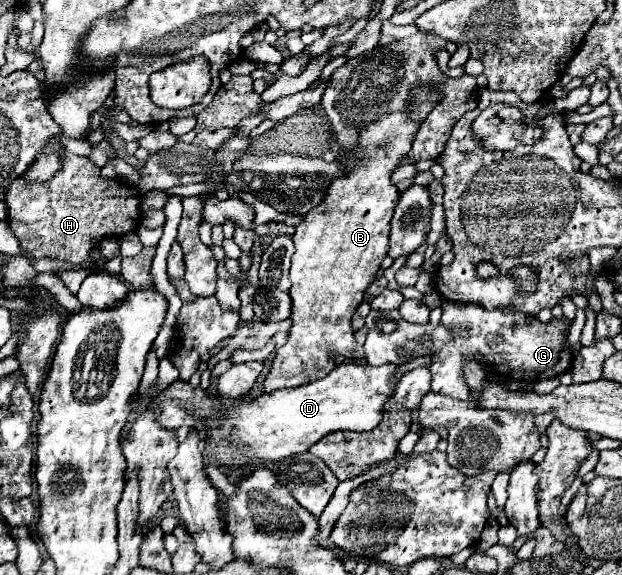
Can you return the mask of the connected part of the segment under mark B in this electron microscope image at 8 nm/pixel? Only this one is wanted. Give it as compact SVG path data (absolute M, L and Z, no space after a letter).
M429 85L415 87L411 91L413 101L413 113L407 117L405 113L391 113L369 125L361 133L361 149L349 151L349 159L353 161L353 169L343 179L337 179L329 185L329 191L321 205L313 207L301 225L297 225L297 231L293 235L295 241L295 255L291 259L291 289L289 295L293 299L291 309L291 327L287 331L287 343L277 349L277 355L271 363L271 369L263 381L263 391L271 393L275 389L285 389L293 385L305 385L309 381L319 379L327 371L333 371L337 367L335 359L331 355L343 355L347 359L353 359L353 349L357 347L353 329L351 329L351 317L357 309L357 305L363 301L367 285L373 281L383 257L389 249L389 221L393 217L393 209L399 201L399 191L389 181L393 169L397 163L407 155L411 149L415 131L419 123L427 117L427 113L437 105L439 97L431 91Z

